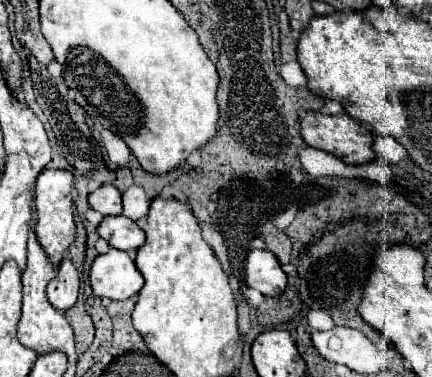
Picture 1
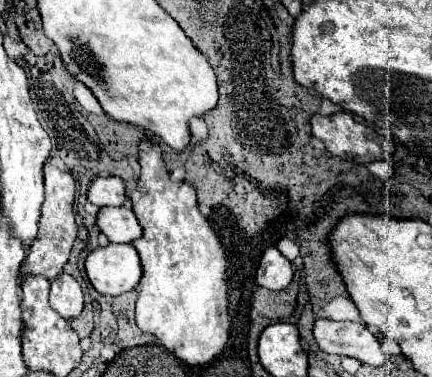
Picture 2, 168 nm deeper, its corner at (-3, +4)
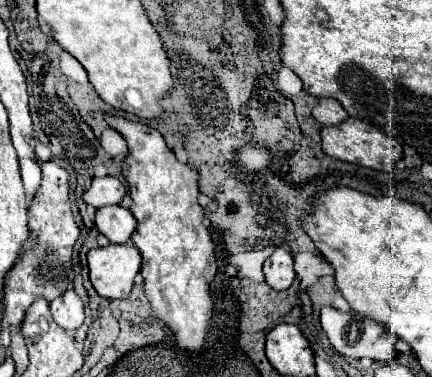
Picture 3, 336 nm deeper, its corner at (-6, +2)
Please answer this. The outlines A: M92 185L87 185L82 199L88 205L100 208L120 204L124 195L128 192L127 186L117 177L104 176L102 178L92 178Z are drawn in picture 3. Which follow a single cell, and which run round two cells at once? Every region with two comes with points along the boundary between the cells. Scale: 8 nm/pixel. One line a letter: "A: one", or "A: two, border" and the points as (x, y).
A: one

